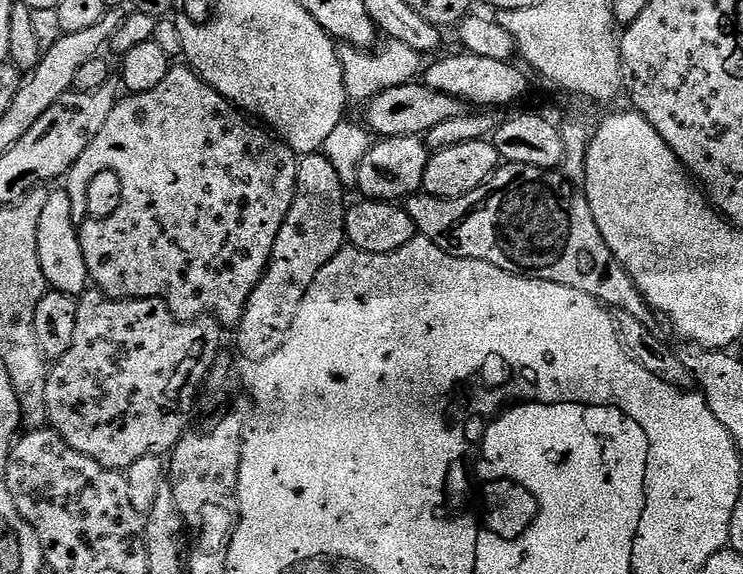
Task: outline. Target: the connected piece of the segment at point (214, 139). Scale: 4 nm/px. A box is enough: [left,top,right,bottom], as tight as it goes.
[70,66,300,326]

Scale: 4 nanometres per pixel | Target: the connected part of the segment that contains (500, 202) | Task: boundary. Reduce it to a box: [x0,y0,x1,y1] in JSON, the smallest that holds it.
[406,163,657,329]

